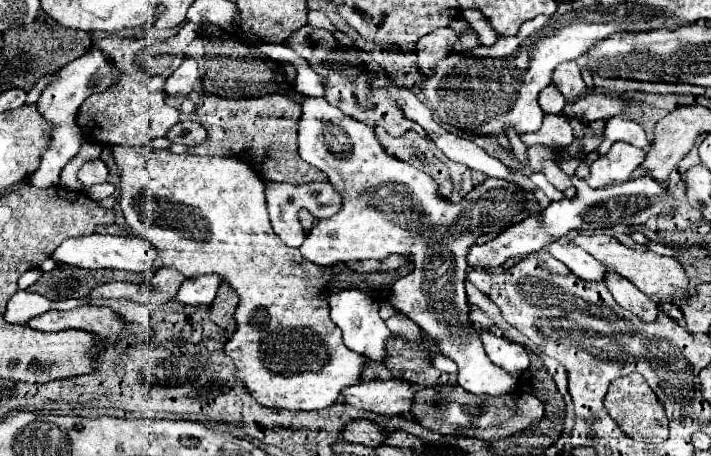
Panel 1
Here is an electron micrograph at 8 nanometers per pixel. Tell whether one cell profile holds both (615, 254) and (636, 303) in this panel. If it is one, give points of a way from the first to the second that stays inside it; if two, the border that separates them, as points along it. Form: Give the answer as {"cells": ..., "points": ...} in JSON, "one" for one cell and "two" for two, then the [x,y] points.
{"cells":"two","points":[[606,270],[616,271],[619,275],[633,283],[635,287],[638,287],[647,297],[658,302]]}

